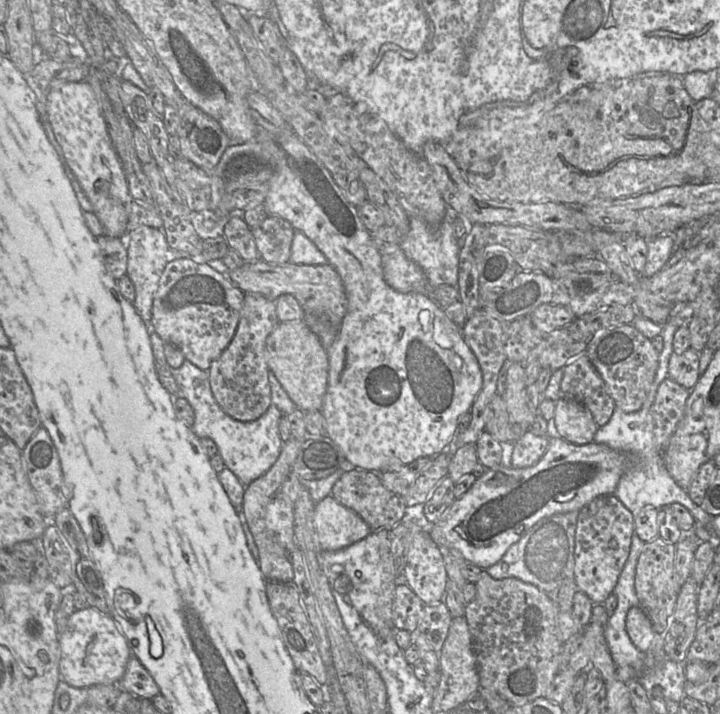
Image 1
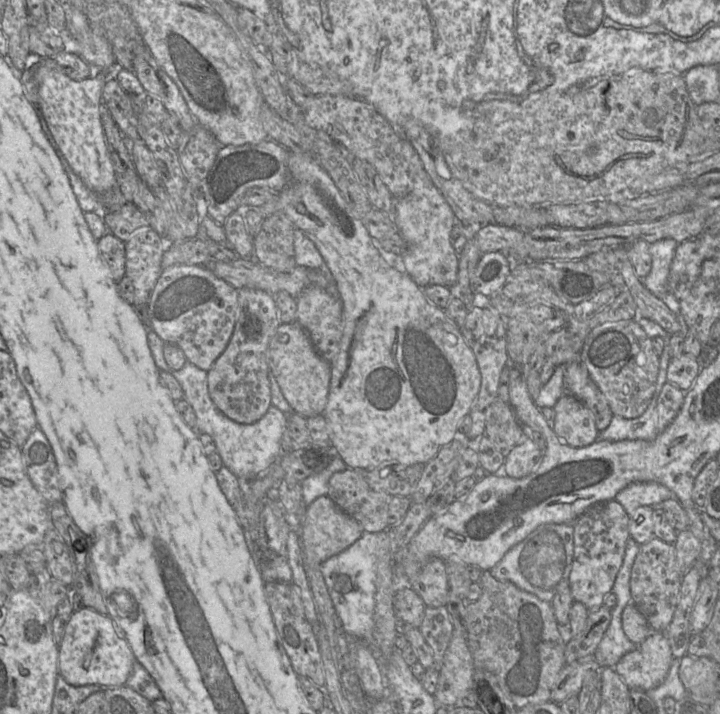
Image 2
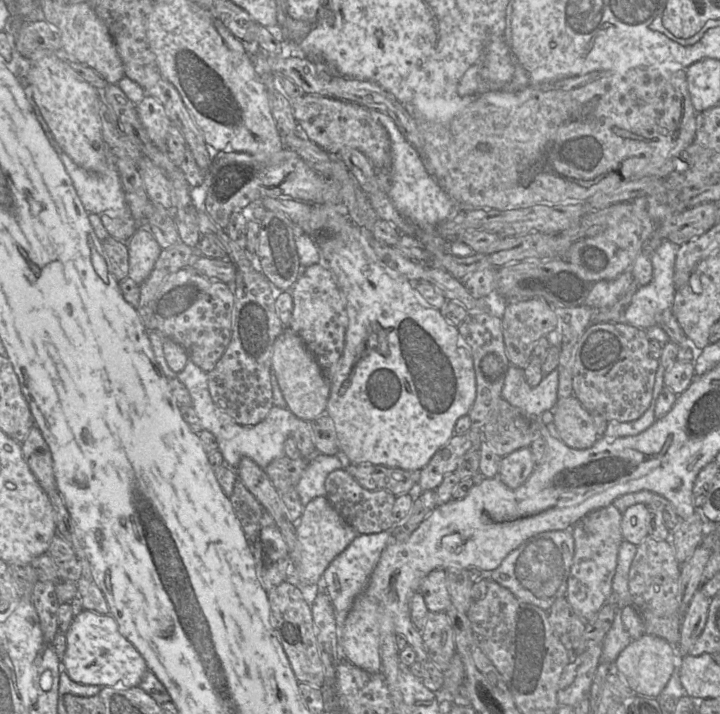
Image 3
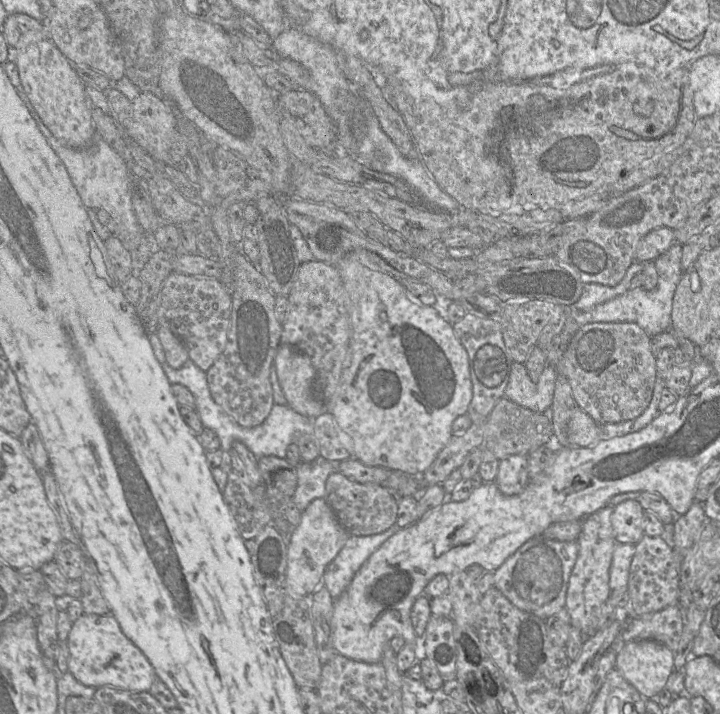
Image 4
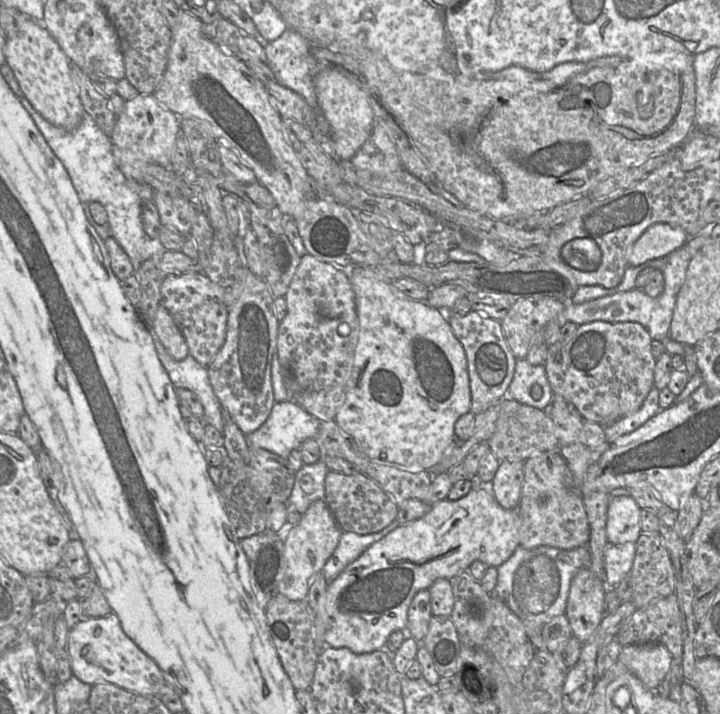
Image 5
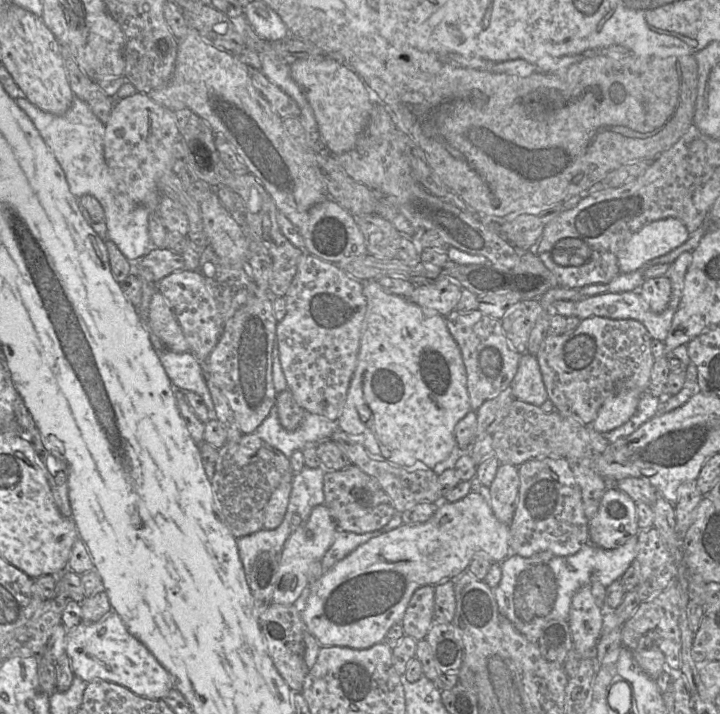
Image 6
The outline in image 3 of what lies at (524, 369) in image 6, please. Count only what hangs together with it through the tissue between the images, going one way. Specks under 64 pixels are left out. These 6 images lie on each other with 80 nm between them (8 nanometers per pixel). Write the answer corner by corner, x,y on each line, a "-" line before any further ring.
510,364
502,388
502,398
527,415
539,418
545,411
553,412
558,400
558,376
555,369
537,386
531,387
526,381
524,369

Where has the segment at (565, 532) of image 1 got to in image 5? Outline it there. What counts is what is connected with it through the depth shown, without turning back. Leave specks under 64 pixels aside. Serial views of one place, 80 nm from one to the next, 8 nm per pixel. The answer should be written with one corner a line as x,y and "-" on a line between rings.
587,545
570,550
551,546
539,546
532,549
518,546
510,558
497,567
497,583
492,594
502,600
526,626
544,626
554,617
565,615
571,581
579,570
589,568
590,561
591,553

